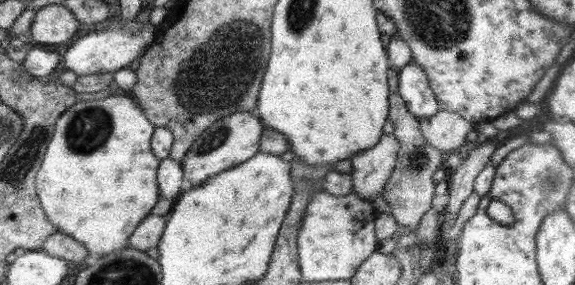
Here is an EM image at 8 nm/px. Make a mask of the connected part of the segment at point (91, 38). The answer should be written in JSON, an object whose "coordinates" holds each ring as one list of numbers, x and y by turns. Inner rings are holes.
{"coordinates":[[118,23,113,29,106,31,91,31,87,35,76,40,64,54,64,68,75,72,78,76,88,76,99,73,115,73,122,67,130,66,136,58,150,49,150,44,156,40,156,26,142,23,141,28,129,30]]}

